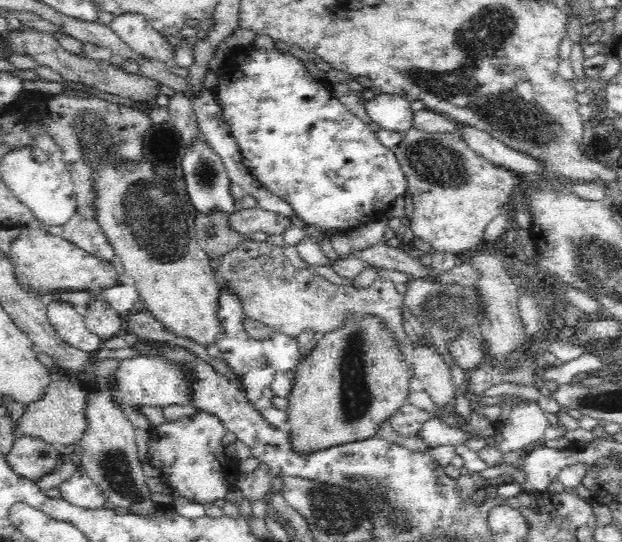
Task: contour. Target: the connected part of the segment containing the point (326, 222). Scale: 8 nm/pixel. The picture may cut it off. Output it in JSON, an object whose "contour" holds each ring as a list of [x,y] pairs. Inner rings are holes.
{"contour":[[[252,46],[241,47],[233,53],[233,56],[227,61],[227,69],[219,71],[218,79],[221,83],[217,87],[216,96],[222,107],[222,118],[230,127],[231,137],[236,141],[239,148],[241,162],[244,169],[254,180],[256,185],[267,190],[267,193],[275,195],[277,198],[283,199],[286,203],[295,209],[296,215],[306,224],[305,239],[296,245],[299,256],[311,265],[330,265],[327,255],[322,251],[320,243],[324,239],[328,239],[328,232],[331,234],[351,232],[367,224],[370,219],[377,215],[382,215],[389,210],[392,202],[398,196],[404,196],[408,188],[408,179],[401,169],[397,156],[392,148],[383,146],[377,138],[377,133],[364,123],[357,115],[354,115],[349,109],[339,101],[329,88],[329,83],[318,81],[307,71],[304,62],[297,58],[291,51],[283,53],[279,49],[255,49]]]}

